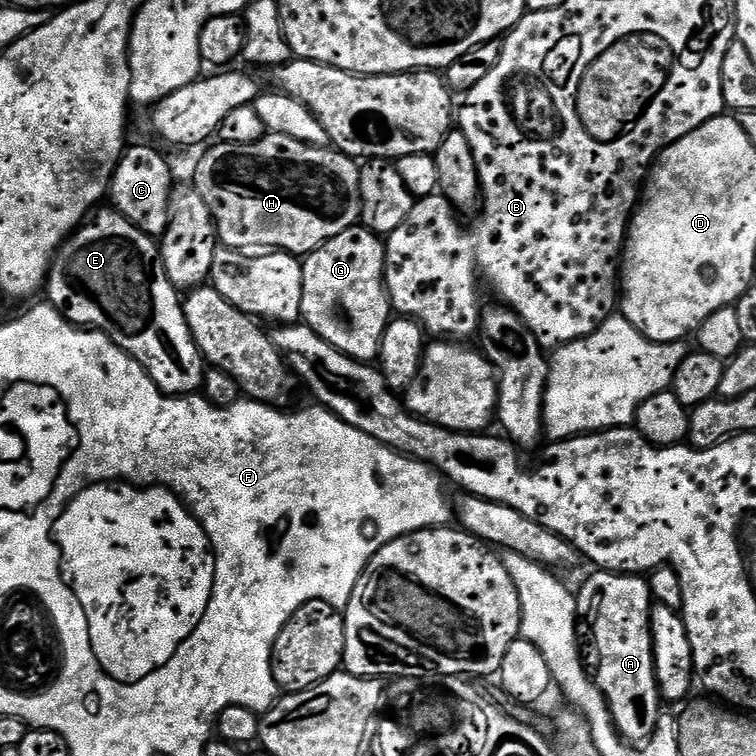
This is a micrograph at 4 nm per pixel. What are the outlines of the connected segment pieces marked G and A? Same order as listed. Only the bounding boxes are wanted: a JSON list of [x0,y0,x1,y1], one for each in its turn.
[[302,226,394,362],[576,570,662,746]]

